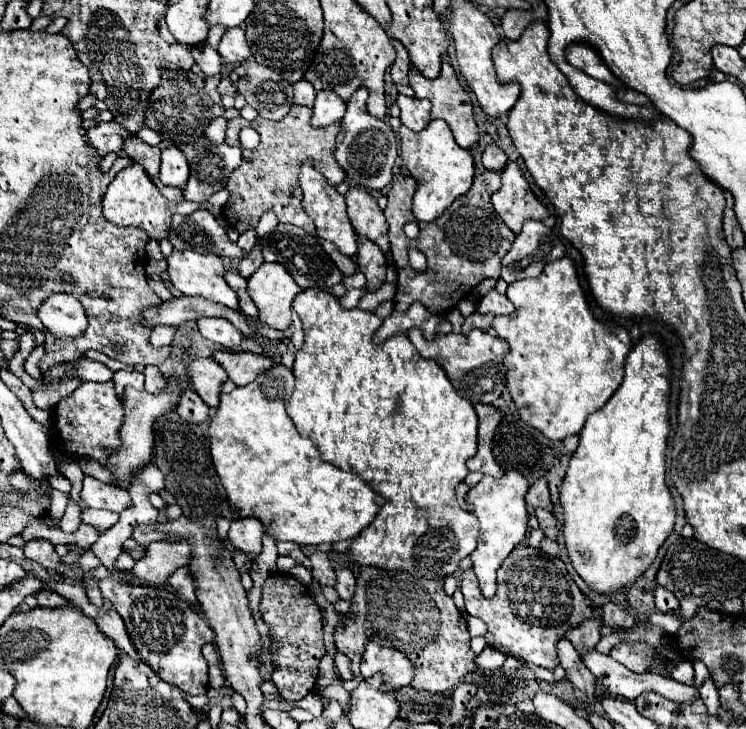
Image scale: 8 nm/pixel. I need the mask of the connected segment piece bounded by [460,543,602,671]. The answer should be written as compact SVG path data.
M520 543L512 551L512 555L504 561L504 565L500 567L500 571L498 571L498 591L492 599L482 597L482 593L478 589L478 583L476 583L476 575L474 575L472 569L462 573L460 589L464 593L468 615L474 615L488 625L488 633L484 637L486 637L490 647L498 649L504 655L534 663L534 665L550 669L550 671L554 667L558 667L558 663L560 663L558 655L556 655L556 643L562 639L562 635L568 629L574 629L574 627L582 625L586 619L602 619L600 611L594 611L590 607L590 603L584 599L584 595L580 593L580 589L576 587L576 583L568 575L566 565L558 557L548 557L540 549L534 549L534 547L524 545L524 543Z

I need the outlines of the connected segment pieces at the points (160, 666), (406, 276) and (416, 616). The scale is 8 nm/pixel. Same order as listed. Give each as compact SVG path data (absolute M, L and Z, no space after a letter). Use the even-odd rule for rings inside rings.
M112 575L100 581L100 591L120 613L136 651L160 675L160 679L180 687L188 695L204 695L208 691L208 663L200 649L202 645L212 643L214 631L198 611L176 593L160 587L122 583Z
M482 171L474 177L474 183L468 193L458 197L440 219L432 223L418 223L420 233L416 239L408 239L402 233L402 227L412 217L412 195L416 191L416 181L412 177L404 177L392 183L388 193L388 205L384 209L386 221L390 225L390 245L392 257L398 271L398 291L394 297L394 309L406 311L412 303L422 303L432 313L448 313L462 299L470 297L478 283L484 279L500 279L500 261L510 251L514 243L514 233L504 225L500 215L496 215L490 195L500 189L500 173L498 171ZM408 247L416 247L426 255L426 271L414 271L408 263Z
M360 567L356 575L356 595L352 599L352 613L342 615L344 623L336 629L334 641L336 649L344 653L350 659L350 671L352 677L358 679L358 667L364 653L364 645L368 639L376 639L384 647L392 647L396 651L402 651L414 665L414 679L412 687L424 689L424 691L448 691L456 689L456 685L468 675L476 671L476 655L470 649L470 635L466 627L466 619L456 609L452 597L444 593L444 581L428 581L428 579L416 579L408 575L406 571L382 571L376 567Z

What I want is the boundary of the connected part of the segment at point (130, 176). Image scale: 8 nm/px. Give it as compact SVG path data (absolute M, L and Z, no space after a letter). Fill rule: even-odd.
M134 163L126 169L122 169L114 181L108 185L108 191L104 195L102 201L102 209L104 209L104 217L114 223L114 225L132 225L138 229L144 229L148 233L150 239L164 239L168 237L168 223L170 217L174 213L181 215L190 215L196 209L203 208L203 204L191 201L184 201L184 203L170 203L168 199L164 199L158 191L158 187L154 187L152 179L146 175L146 171Z

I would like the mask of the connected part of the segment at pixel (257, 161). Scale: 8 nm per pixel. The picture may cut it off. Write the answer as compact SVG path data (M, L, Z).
M292 105L290 113L282 121L268 121L262 117L256 117L254 121L244 121L242 117L228 119L226 127L226 143L238 145L238 133L242 127L252 127L260 135L260 145L254 151L242 151L242 165L232 171L226 189L230 193L228 203L222 209L224 219L230 227L234 227L238 233L244 233L248 229L254 229L260 215L266 211L272 211L280 223L292 223L302 227L308 233L315 232L315 225L312 219L302 209L302 191L298 183L300 165L308 159L312 159L312 165L316 171L320 171L326 181L334 187L344 181L344 171L334 159L334 143L336 135L340 131L340 123L332 123L322 129L314 129L310 125L312 109Z

